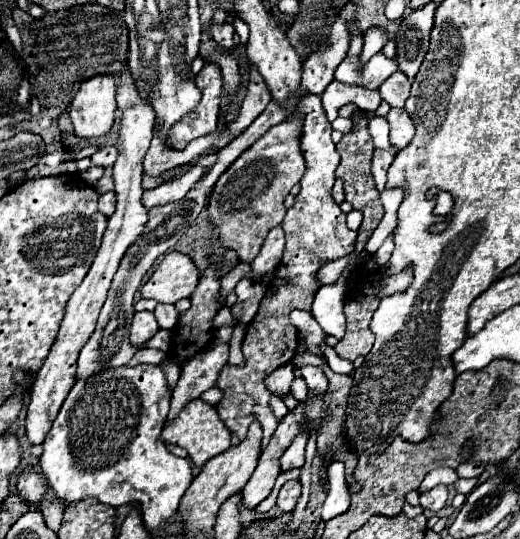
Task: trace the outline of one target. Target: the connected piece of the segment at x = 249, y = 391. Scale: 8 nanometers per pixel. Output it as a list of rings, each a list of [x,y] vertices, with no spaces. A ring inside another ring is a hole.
[[[314,94],[302,96],[296,106],[296,112],[304,114],[300,148],[306,158],[306,172],[300,180],[302,190],[296,196],[294,206],[286,212],[282,220],[282,228],[286,232],[284,256],[274,272],[272,286],[268,288],[268,294],[264,296],[260,310],[250,322],[246,338],[242,342],[242,352],[246,360],[244,366],[226,364],[216,380],[216,388],[222,390],[222,400],[216,404],[220,420],[228,426],[228,430],[232,430],[238,436],[238,440],[244,440],[248,426],[254,420],[258,420],[264,430],[262,448],[266,448],[270,436],[278,426],[278,418],[270,408],[270,390],[266,388],[264,380],[276,368],[288,364],[296,356],[298,348],[298,330],[290,322],[290,312],[296,308],[312,312],[312,300],[320,288],[320,284],[316,282],[316,272],[320,270],[322,264],[352,254],[358,236],[354,230],[346,226],[346,214],[332,200],[334,172],[340,164],[340,156],[330,138],[332,126],[326,118],[320,96]]]

